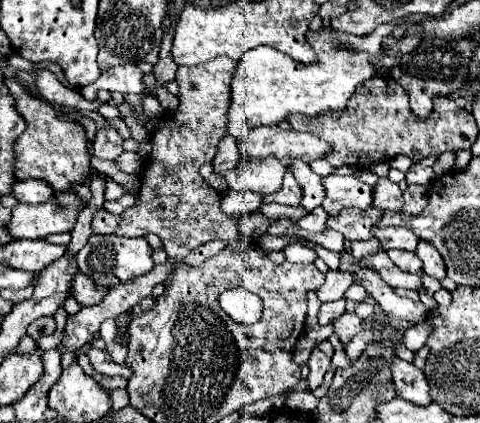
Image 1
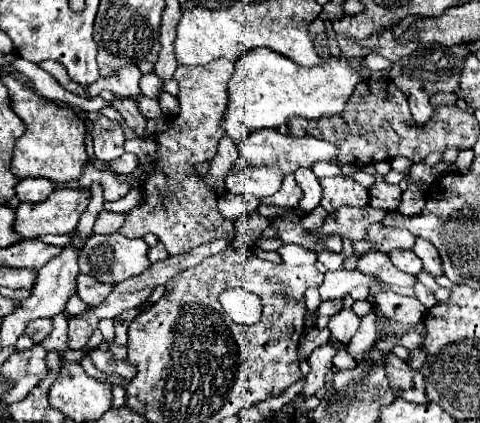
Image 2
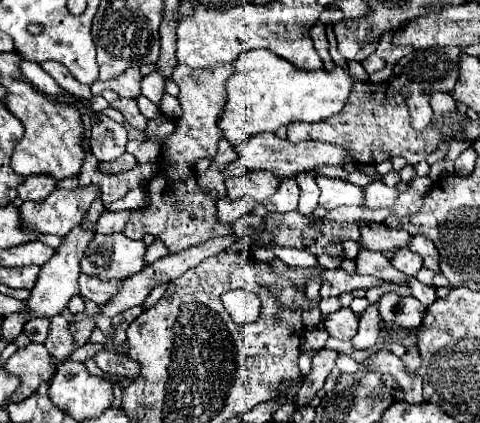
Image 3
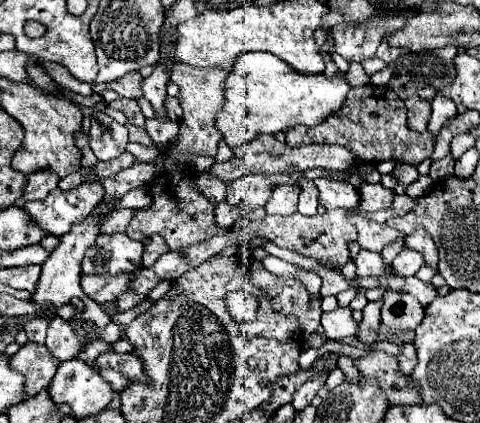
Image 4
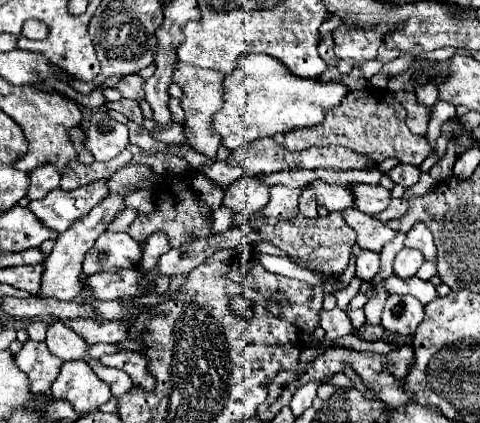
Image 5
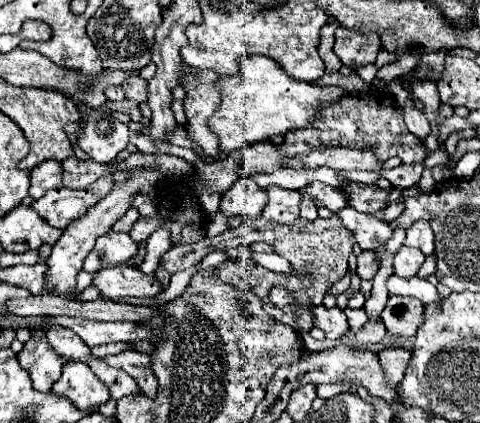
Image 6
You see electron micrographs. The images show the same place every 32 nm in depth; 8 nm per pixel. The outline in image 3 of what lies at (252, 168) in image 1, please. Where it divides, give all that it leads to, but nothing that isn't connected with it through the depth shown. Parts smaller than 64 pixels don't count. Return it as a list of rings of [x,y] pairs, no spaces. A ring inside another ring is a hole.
[[[248,172],[236,180],[226,180],[228,200],[232,202],[238,198],[252,198],[256,204],[262,204],[278,186],[280,178],[274,172]]]

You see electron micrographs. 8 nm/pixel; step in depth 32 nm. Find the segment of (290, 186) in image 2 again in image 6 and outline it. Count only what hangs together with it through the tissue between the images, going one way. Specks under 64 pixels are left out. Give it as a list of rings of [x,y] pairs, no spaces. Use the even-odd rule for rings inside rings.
[[[278,186],[268,188],[268,204],[262,210],[262,218],[276,224],[294,224],[300,206],[298,190],[284,190]]]

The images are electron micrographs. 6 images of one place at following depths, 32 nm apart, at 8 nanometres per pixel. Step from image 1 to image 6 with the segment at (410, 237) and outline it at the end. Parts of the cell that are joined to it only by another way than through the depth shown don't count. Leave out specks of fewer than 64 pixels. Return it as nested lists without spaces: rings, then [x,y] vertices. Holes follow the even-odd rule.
[[[348,206],[338,210],[336,214],[338,214],[342,226],[354,234],[354,238],[362,250],[374,250],[378,244],[384,244],[392,236],[392,228],[386,222],[382,222],[370,214],[360,214]]]

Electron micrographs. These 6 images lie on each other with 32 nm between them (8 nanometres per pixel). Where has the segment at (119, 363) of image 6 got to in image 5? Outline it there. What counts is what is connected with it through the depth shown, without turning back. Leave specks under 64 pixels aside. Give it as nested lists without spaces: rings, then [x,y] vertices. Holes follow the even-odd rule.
[[[126,350],[126,352],[112,354],[112,356],[106,354],[106,356],[100,358],[100,362],[106,364],[106,366],[114,366],[114,368],[124,370],[128,376],[132,376],[134,384],[140,386],[140,388],[144,388],[146,392],[152,392],[156,388],[156,380],[148,372],[148,360],[140,352]]]

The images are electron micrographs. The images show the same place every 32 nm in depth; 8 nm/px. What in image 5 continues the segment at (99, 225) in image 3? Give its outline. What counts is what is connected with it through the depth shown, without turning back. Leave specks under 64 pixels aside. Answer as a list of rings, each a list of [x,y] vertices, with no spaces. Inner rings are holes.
[[[126,208],[112,224],[108,224],[108,230],[112,230],[112,232],[128,232],[128,228],[134,222],[136,216],[138,216],[138,212],[134,208]]]

